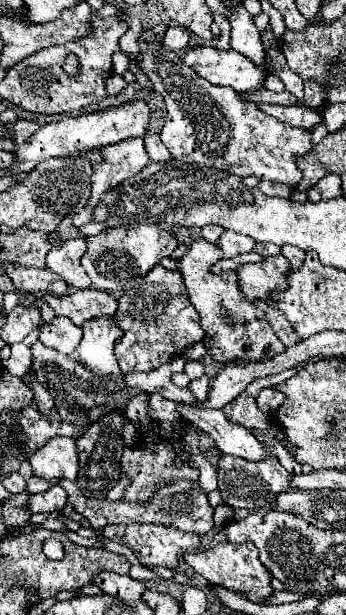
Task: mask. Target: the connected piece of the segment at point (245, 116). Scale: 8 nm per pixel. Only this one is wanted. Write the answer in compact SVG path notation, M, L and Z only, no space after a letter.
M159 45L159 51L157 49L145 51L141 67L143 67L145 75L153 81L155 93L159 93L165 99L169 117L165 119L165 127L161 131L161 141L177 161L215 167L219 171L225 171L225 173L231 173L237 177L257 175L259 179L283 183L283 185L289 185L291 189L299 183L301 175L295 165L295 155L305 155L307 151L311 151L311 147L313 147L311 131L279 123L273 117L267 117L255 103L241 101L241 97L233 89L211 85L209 81L203 81L203 77L199 77L195 71L191 71L191 69L187 69L187 65L183 65L179 55L163 49L163 45Z

